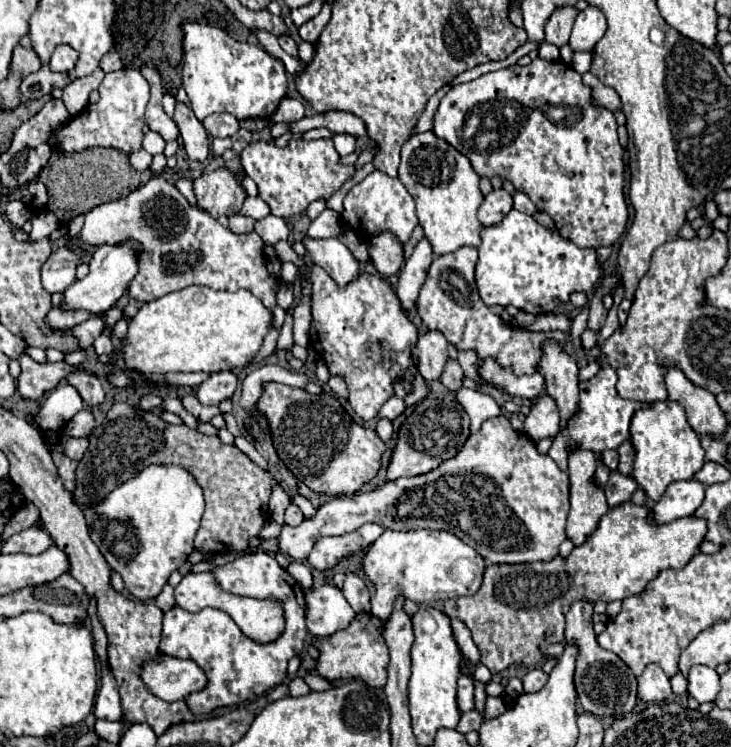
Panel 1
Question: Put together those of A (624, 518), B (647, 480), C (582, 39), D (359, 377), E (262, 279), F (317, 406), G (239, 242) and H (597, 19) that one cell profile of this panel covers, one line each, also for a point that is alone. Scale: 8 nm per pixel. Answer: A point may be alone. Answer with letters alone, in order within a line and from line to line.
A
B
C H
D
E G
F

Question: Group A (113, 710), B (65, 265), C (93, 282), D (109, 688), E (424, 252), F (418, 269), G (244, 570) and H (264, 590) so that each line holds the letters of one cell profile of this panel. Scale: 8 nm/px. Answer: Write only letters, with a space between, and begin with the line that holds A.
A D
B
C
E F
G H

